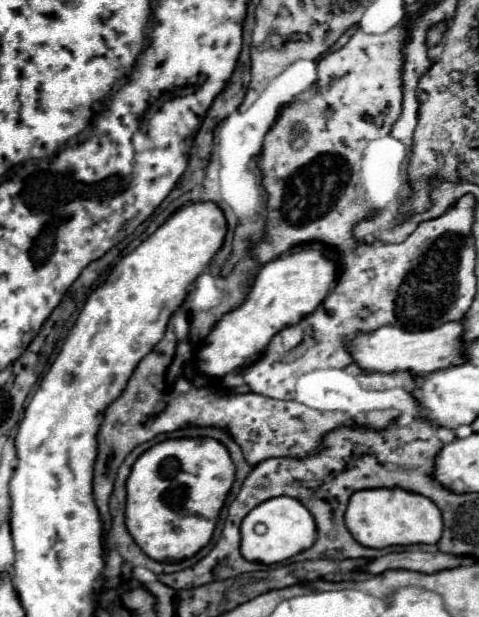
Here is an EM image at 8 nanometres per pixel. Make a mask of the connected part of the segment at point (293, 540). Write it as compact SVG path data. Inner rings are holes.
M277 496L261 502L257 508L253 508L243 524L241 524L241 554L249 562L263 562L263 564L277 564L285 562L287 558L309 550L315 544L317 538L317 528L315 528L315 518L313 514L295 498L289 496ZM265 524L267 532L257 534L255 526Z

